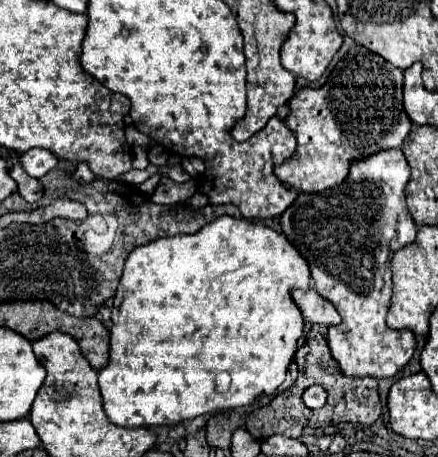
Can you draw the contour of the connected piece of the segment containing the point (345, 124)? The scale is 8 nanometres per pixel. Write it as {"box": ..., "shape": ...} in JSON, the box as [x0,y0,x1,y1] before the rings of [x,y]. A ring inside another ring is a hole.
{"box":[274,46,412,192],"shape":[[[352,46],[348,50],[348,54],[338,62],[332,80],[328,80],[322,88],[296,90],[296,94],[290,100],[290,110],[292,112],[286,118],[286,126],[296,134],[298,148],[294,156],[286,160],[286,164],[274,168],[274,174],[286,186],[298,192],[322,192],[326,188],[342,184],[350,174],[352,162],[368,158],[382,150],[402,148],[412,128],[412,122],[402,106],[402,70],[362,46]]]}

